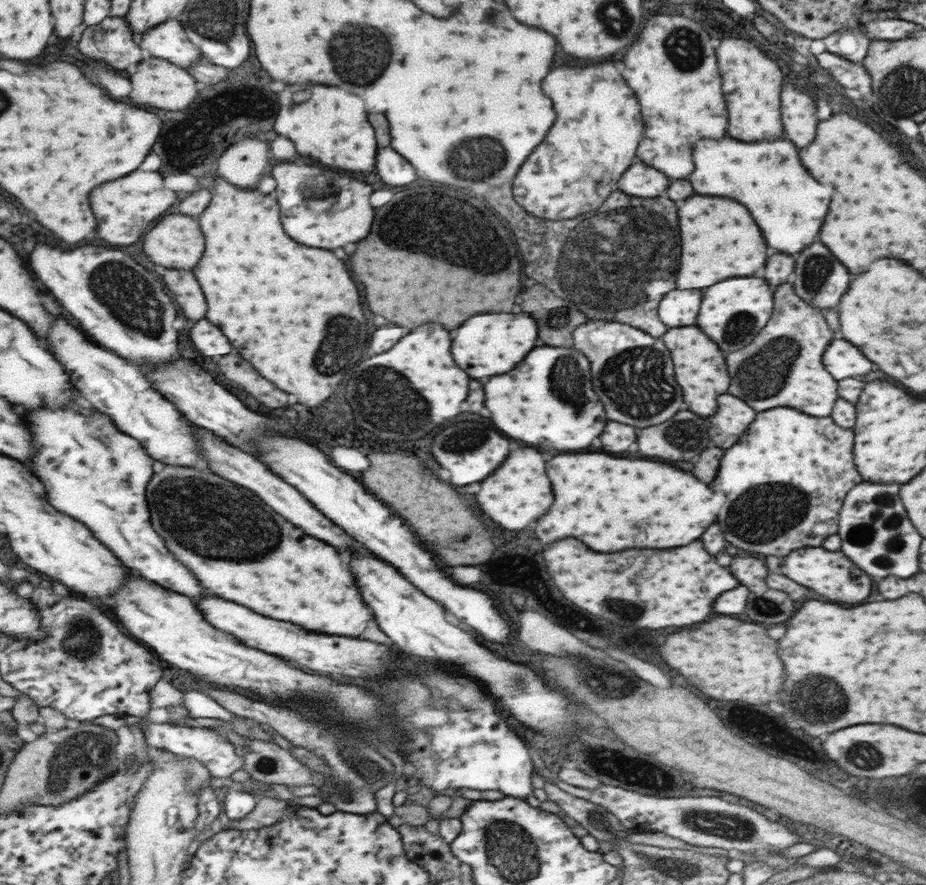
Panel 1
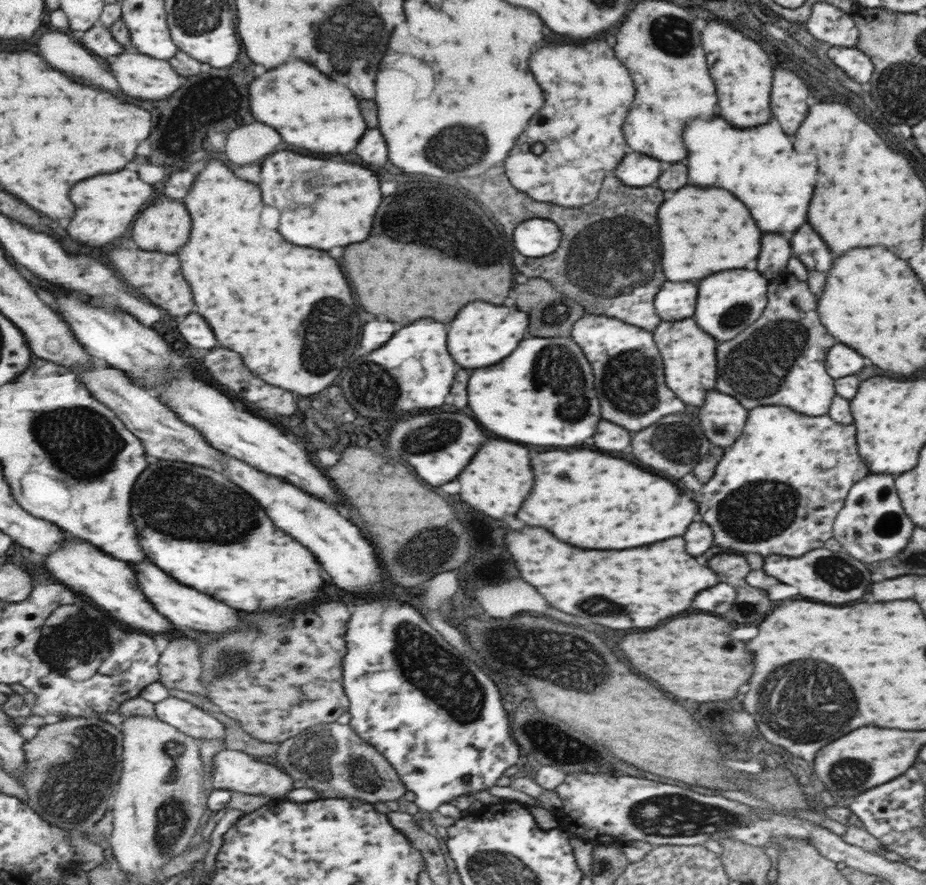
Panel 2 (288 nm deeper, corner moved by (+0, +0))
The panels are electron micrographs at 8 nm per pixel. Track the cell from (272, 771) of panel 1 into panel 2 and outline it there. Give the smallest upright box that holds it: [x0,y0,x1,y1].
[157,698,227,742]

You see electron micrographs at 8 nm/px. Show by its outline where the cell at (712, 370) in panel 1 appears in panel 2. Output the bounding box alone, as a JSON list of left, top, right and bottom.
[655,318,717,406]

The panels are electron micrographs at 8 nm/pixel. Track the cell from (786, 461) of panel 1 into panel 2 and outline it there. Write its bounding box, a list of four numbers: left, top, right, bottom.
[695,406,869,558]

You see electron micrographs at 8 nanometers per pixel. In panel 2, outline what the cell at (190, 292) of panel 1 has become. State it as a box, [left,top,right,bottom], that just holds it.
[111,248,195,316]

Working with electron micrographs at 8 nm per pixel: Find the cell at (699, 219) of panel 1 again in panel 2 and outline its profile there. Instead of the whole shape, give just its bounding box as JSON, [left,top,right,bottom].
[659,186,761,282]

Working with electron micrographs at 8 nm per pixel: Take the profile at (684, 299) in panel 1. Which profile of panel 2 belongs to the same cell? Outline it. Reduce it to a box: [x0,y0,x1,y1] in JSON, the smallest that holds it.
[655,282,697,320]

